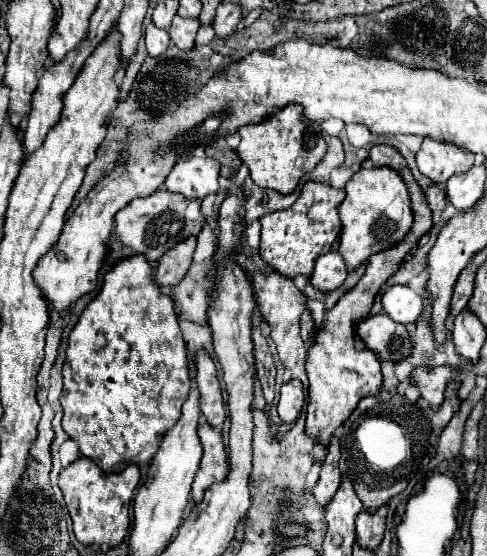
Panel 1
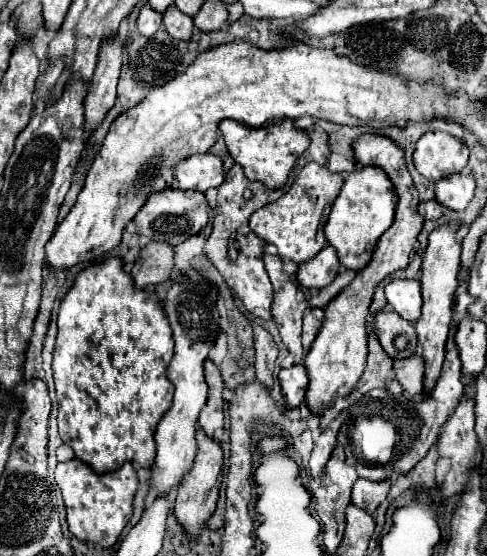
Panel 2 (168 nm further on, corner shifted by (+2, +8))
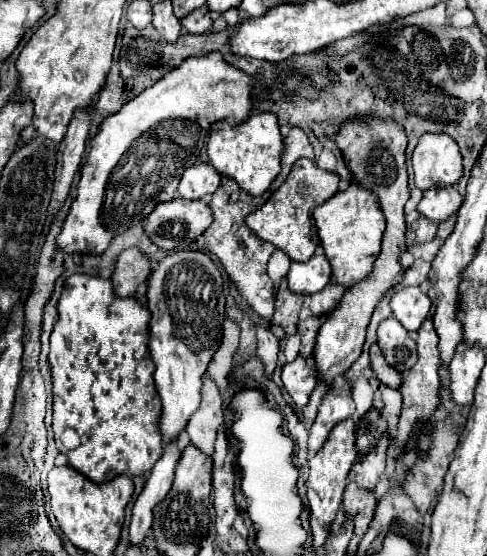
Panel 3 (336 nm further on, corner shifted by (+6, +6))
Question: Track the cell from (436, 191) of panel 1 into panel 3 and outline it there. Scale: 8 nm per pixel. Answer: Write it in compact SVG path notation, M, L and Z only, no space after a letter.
M419 216L419 218L413 222L413 230L415 230L415 240L421 242L421 244L425 244L425 242L433 240L433 236L435 236L435 232L437 232L437 224L435 224L435 222L429 222L427 218L421 218L421 216Z

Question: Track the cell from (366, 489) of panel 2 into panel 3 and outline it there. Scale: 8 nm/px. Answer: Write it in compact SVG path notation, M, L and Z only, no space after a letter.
M381 438L377 448L371 450L361 462L357 462L349 472L349 482L361 486L363 490L375 490L379 478L385 472L385 450L387 438Z

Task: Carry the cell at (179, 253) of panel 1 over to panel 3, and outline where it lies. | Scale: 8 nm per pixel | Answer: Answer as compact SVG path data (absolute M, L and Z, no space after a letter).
M127 248L119 254L113 272L115 292L121 296L135 296L137 286L147 282L151 274L151 262L139 248Z

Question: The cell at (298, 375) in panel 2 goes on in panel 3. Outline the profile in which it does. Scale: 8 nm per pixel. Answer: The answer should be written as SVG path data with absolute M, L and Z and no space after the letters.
M297 358L283 366L281 380L285 390L295 402L295 408L303 408L309 402L309 394L317 386L317 370L315 364L307 358Z

